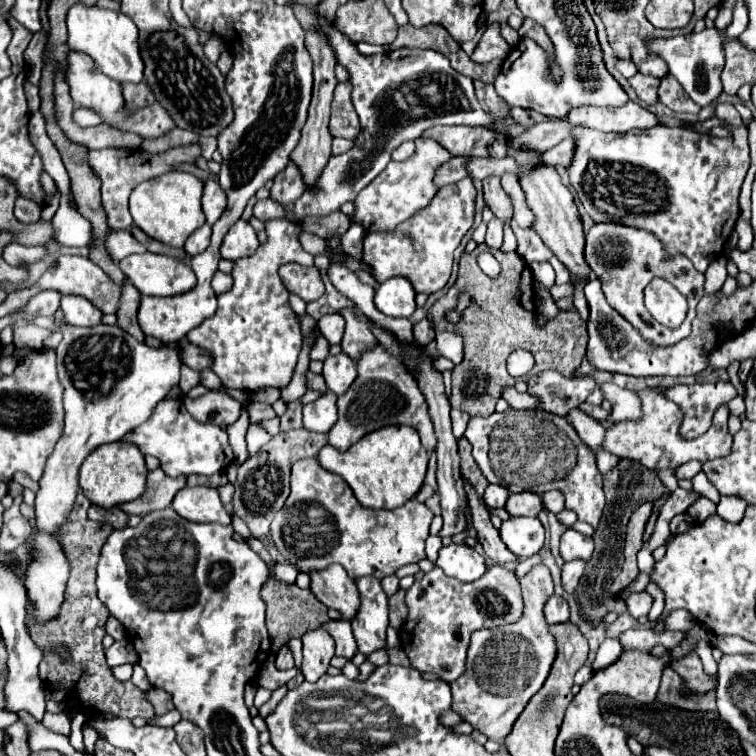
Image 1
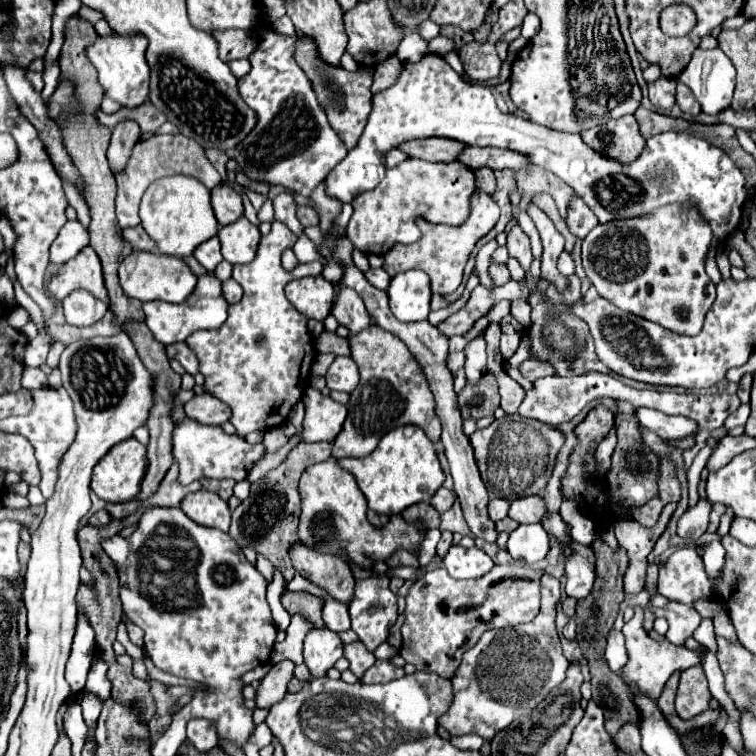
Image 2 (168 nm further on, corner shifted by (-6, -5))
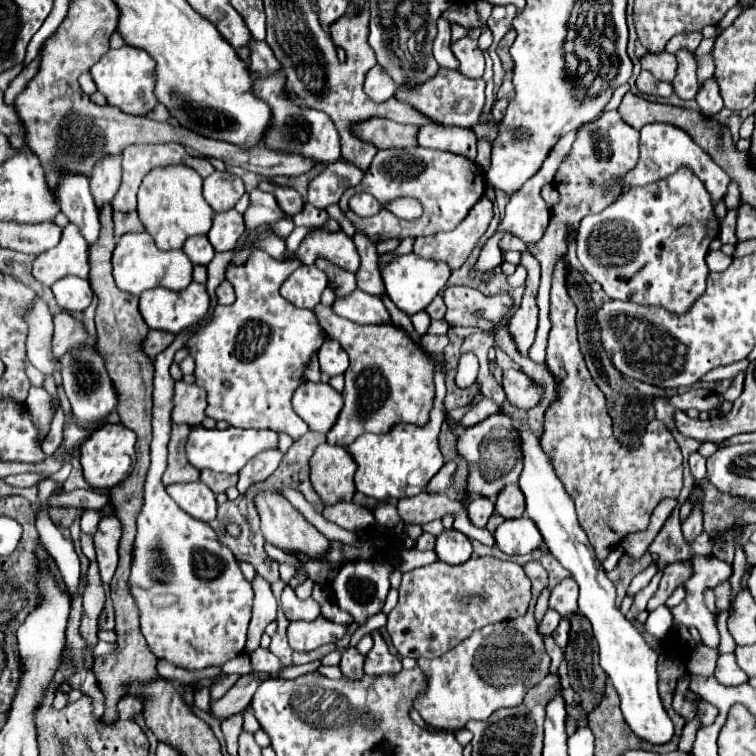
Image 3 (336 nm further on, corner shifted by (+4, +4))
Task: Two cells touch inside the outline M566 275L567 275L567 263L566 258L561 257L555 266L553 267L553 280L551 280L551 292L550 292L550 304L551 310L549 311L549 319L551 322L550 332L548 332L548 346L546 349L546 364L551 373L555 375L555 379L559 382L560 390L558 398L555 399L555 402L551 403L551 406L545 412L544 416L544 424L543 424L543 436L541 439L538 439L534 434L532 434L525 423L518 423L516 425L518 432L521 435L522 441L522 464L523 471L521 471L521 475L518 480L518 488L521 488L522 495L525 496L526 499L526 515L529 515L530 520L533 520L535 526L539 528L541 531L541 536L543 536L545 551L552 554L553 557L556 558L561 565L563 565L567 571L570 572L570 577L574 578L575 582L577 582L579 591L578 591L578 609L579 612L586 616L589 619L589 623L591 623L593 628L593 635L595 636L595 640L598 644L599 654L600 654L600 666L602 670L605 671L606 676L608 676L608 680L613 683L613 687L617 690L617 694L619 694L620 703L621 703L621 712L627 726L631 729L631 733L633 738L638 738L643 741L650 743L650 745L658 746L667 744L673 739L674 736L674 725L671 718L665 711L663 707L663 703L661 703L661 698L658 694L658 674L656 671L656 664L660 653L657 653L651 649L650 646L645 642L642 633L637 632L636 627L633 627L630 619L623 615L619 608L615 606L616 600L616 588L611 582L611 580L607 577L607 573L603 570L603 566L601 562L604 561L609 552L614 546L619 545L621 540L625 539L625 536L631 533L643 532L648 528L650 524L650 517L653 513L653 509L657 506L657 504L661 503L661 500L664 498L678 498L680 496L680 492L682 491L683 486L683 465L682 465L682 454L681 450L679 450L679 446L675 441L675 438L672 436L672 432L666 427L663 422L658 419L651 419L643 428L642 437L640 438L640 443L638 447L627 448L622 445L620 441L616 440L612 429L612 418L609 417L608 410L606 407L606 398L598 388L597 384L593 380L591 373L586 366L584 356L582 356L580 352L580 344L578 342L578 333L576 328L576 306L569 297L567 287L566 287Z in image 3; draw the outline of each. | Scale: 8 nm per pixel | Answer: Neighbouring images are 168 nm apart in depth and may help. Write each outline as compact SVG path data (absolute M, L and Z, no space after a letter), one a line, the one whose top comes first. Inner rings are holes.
M561 257L553 267L551 328L546 349L546 364L559 382L560 390L558 398L545 412L540 443L557 478L573 500L579 525L602 562L625 536L648 528L653 509L661 500L680 496L684 466L672 432L658 419L646 423L638 447L627 448L616 440L606 398L595 384L580 352L576 306L567 291L566 275L566 258Z
M518 423L516 427L521 435L523 464L523 471L521 471L518 480L518 488L521 488L522 495L526 499L526 515L529 515L530 520L533 520L535 526L541 531L545 551L552 554L570 572L570 577L574 578L578 584L579 612L586 616L592 625L593 635L599 648L600 666L605 671L606 676L608 676L608 680L613 683L617 694L619 694L619 698L621 699L620 709L623 712L622 715L627 726L631 729L633 738L641 739L654 746L667 744L673 739L674 725L665 711L658 694L656 664L660 653L653 651L647 645L642 633L637 632L636 627L632 626L630 619L626 615L623 615L619 608L615 606L616 588L613 582L607 577L608 572L603 570L601 562L597 559L597 555L595 555L594 548L591 546L587 534L585 534L585 531L579 525L573 500L570 499L568 491L564 488L564 484L557 478L549 456L542 450L540 439L529 431L525 423Z

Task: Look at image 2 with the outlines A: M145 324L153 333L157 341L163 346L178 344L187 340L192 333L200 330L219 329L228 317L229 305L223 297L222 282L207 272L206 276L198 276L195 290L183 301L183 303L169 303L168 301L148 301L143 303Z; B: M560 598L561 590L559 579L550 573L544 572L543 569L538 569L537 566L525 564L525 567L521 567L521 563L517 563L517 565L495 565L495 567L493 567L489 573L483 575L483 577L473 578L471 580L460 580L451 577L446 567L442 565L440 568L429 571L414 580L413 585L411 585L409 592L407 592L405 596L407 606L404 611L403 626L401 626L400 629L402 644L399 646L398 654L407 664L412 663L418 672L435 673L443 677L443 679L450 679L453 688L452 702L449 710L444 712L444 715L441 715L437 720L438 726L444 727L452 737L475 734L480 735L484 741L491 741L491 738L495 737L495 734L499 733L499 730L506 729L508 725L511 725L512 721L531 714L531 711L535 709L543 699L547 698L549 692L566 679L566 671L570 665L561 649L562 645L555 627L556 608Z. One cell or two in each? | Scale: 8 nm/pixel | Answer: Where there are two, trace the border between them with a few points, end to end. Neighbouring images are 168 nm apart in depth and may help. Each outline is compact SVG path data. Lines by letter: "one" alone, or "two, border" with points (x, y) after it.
A: one
B: two, border (543, 571), (538, 613), (528, 622), (487, 630), (461, 657), (450, 678)

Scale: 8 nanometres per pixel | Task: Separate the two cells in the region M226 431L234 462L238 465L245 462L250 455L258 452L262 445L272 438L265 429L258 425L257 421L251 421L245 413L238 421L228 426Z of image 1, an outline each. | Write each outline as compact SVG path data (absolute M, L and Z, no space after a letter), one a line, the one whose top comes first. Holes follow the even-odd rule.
M244 413L238 421L235 421L226 429L228 442L230 448L232 448L232 456L234 457L234 462L238 465L241 465L250 457L246 443L246 433L250 423L249 416Z
M251 421L247 433L246 433L246 443L248 447L249 455L254 455L261 449L262 445L272 436L265 429L258 425L257 421Z

